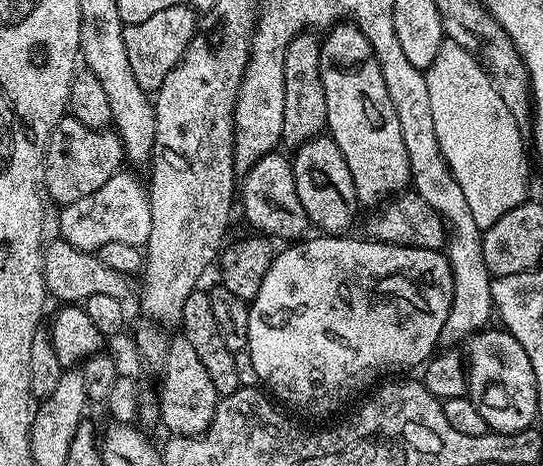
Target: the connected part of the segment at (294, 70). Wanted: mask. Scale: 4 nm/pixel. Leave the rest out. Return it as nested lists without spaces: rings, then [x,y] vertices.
[[[314,33],[297,35],[284,53],[284,129],[282,143],[297,149],[327,130],[328,101],[324,101],[324,81],[320,81],[320,39]]]

